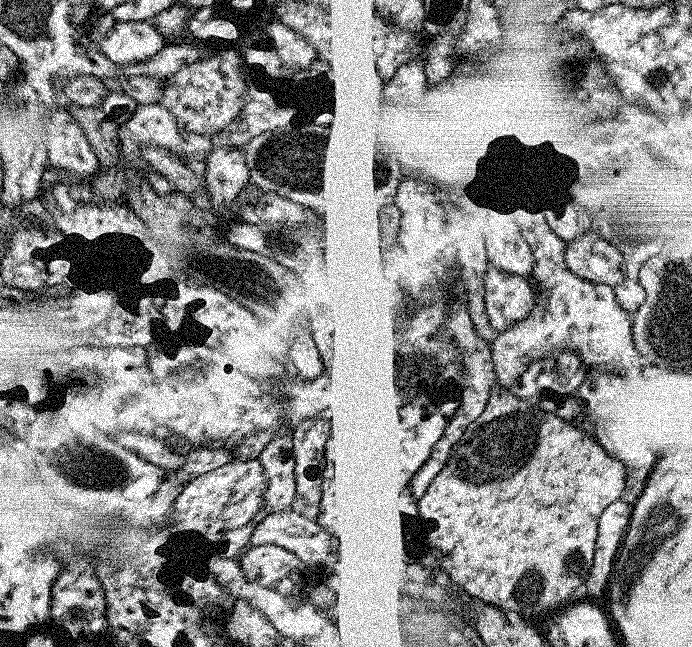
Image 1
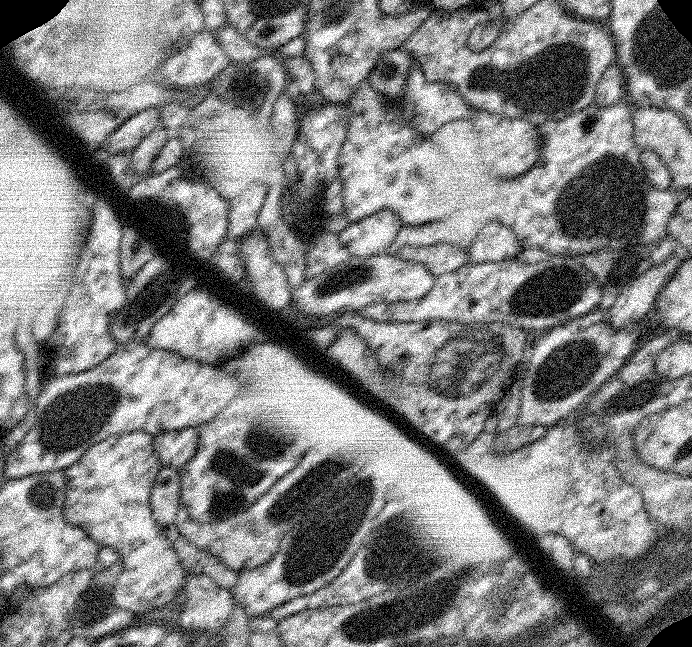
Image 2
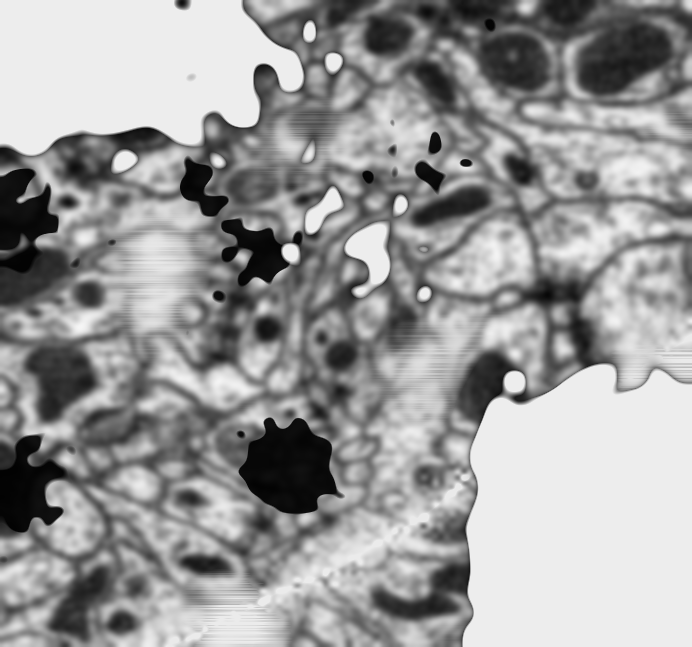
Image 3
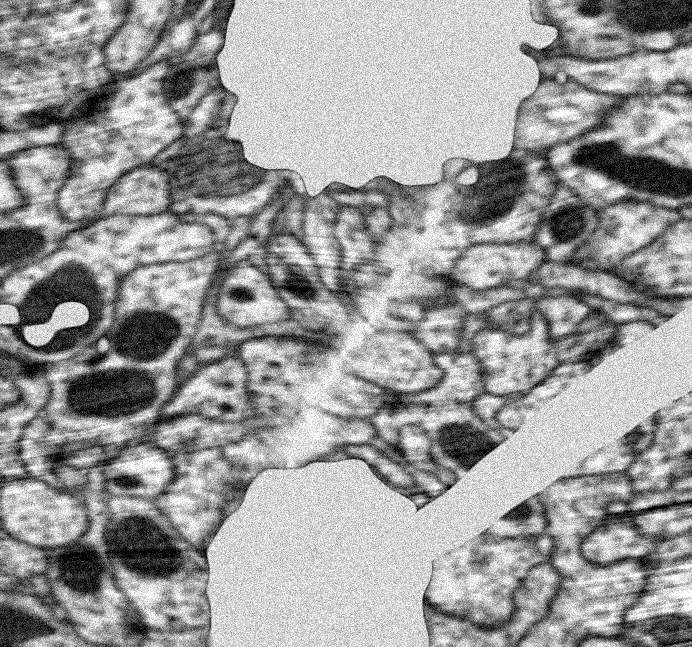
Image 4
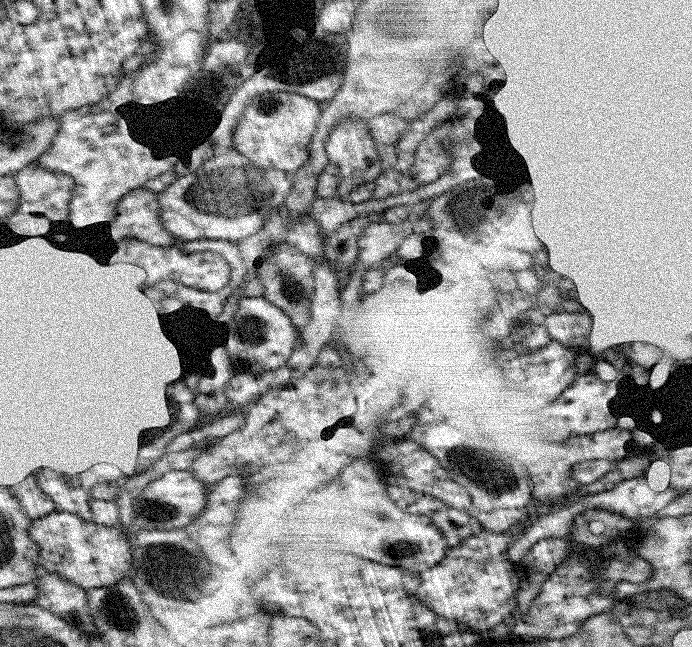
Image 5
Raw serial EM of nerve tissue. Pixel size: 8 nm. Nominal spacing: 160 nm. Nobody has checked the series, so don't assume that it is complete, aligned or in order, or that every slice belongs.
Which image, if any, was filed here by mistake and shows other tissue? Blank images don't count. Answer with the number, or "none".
1

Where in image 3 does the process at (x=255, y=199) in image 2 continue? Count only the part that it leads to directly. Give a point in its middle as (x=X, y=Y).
(x=351, y=185)

